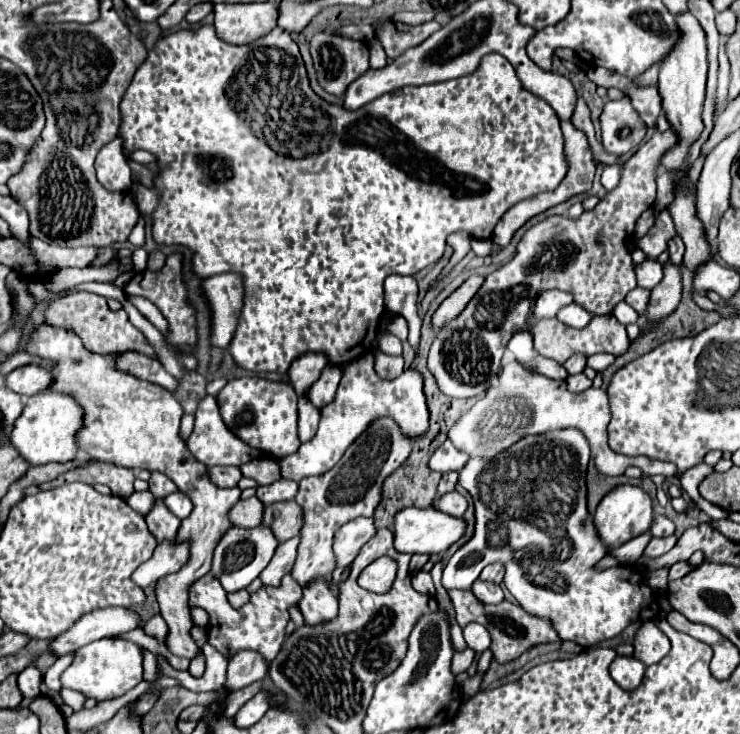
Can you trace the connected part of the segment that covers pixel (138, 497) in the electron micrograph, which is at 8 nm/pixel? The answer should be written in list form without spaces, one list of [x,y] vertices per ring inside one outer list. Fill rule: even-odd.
[[[146,490],[146,492],[134,492],[126,502],[128,502],[128,506],[130,506],[132,510],[140,512],[142,516],[146,516],[146,514],[150,512],[150,508],[154,508],[156,498],[152,496],[150,490]]]

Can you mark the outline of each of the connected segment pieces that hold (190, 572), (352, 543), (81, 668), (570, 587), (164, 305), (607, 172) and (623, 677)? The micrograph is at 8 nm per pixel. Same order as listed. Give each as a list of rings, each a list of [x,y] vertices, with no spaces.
[[[40,324],[28,334],[24,352],[36,358],[52,360],[54,384],[50,390],[74,396],[84,412],[84,424],[78,430],[78,450],[86,450],[90,460],[118,464],[126,468],[158,470],[166,474],[180,492],[190,496],[194,510],[188,518],[182,520],[176,542],[188,542],[190,556],[188,562],[170,576],[164,576],[156,582],[156,600],[160,606],[160,616],[168,624],[168,636],[164,640],[166,648],[176,654],[192,660],[198,652],[196,642],[190,636],[192,618],[188,606],[190,582],[202,578],[210,570],[210,558],[218,538],[232,526],[228,520],[228,510],[240,500],[240,488],[218,488],[206,476],[206,466],[196,462],[194,456],[186,450],[184,440],[178,434],[182,408],[166,388],[140,380],[128,372],[114,368],[122,352],[110,356],[98,356],[84,348],[78,334],[70,328],[54,328],[52,324]]]
[[[356,518],[344,524],[336,534],[334,534],[334,556],[336,556],[336,566],[350,566],[362,546],[374,536],[376,526],[374,518]]]
[[[102,638],[78,652],[74,652],[72,664],[62,672],[60,684],[76,692],[84,692],[86,698],[110,700],[126,694],[138,682],[142,682],[142,650],[138,644],[122,638]]]
[[[554,430],[544,436],[526,436],[496,458],[470,458],[460,470],[458,484],[466,488],[476,504],[476,532],[474,538],[464,544],[446,564],[442,586],[456,590],[470,590],[478,580],[484,566],[500,562],[506,566],[504,586],[510,594],[524,596],[516,600],[526,612],[550,620],[560,640],[570,640],[582,648],[590,648],[602,640],[618,636],[628,624],[638,620],[650,620],[658,614],[654,592],[646,584],[638,568],[614,566],[608,570],[594,570],[594,564],[606,556],[606,546],[600,542],[592,518],[586,510],[586,468],[590,460],[590,448],[582,432]]]
[[[170,254],[166,258],[164,268],[160,272],[134,276],[130,280],[130,284],[124,286],[124,292],[126,294],[144,296],[152,304],[156,304],[158,310],[168,320],[168,326],[170,326],[170,340],[168,342],[174,344],[174,346],[178,346],[178,348],[188,348],[188,346],[194,346],[196,344],[196,324],[194,324],[194,310],[186,302],[186,288],[182,284],[182,274],[180,272],[182,272],[182,256],[180,254]]]
[[[604,165],[601,176],[601,184],[609,192],[619,184],[621,178],[621,170],[617,166]]]
[[[616,656],[609,670],[618,686],[622,686],[624,690],[634,690],[640,684],[646,666],[642,666],[642,662],[634,656]]]

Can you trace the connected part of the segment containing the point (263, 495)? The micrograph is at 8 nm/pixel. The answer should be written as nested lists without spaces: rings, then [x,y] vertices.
[[[278,480],[270,486],[258,486],[256,490],[256,498],[262,500],[264,506],[274,504],[274,502],[284,502],[284,500],[292,500],[298,492],[298,484],[294,480]]]

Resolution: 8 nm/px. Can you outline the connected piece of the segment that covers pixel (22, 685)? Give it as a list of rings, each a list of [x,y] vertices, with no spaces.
[[[30,666],[30,668],[24,668],[22,674],[18,674],[18,688],[22,692],[24,698],[36,698],[40,694],[40,680],[42,680],[42,674],[38,668]]]

